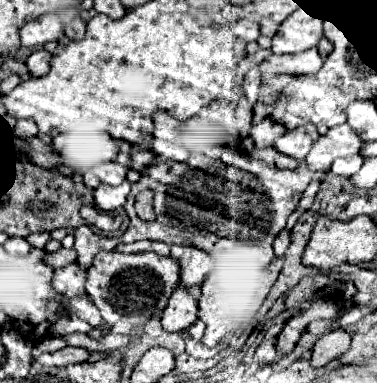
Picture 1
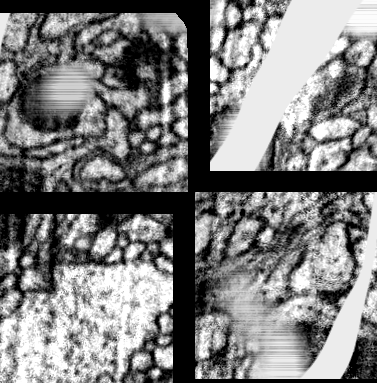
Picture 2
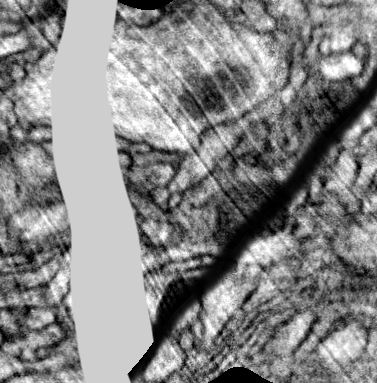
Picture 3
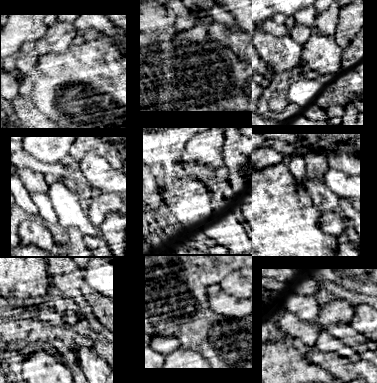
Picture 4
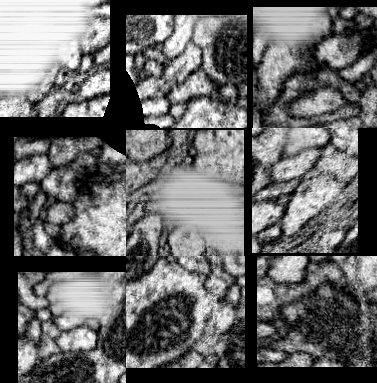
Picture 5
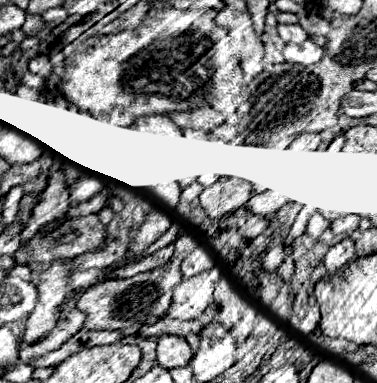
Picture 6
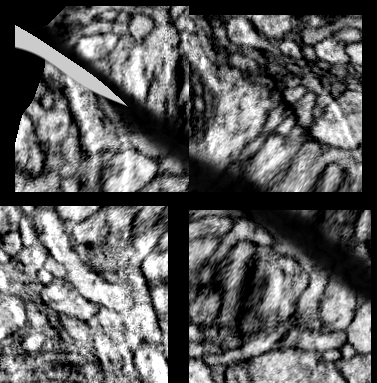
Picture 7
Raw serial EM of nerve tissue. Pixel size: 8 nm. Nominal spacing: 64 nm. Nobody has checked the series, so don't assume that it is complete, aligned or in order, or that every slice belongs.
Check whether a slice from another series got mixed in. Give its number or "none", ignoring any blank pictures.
none

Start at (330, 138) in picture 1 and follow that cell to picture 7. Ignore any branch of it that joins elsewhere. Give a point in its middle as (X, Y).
(50, 128)

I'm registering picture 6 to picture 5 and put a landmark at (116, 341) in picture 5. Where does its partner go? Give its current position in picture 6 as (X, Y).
(343, 57)

